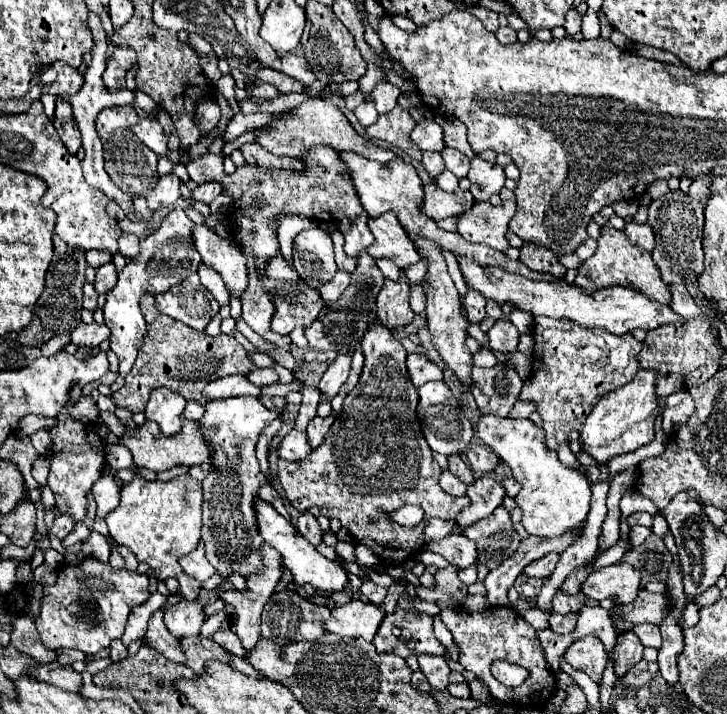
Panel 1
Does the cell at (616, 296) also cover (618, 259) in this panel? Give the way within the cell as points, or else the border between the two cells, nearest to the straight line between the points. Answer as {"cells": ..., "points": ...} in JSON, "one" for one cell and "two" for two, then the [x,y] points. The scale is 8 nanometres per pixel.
{"cells":"two","points":[[575,284],[585,289],[589,294],[595,290],[616,285],[635,288],[635,290],[642,292],[651,300],[670,306]]}

